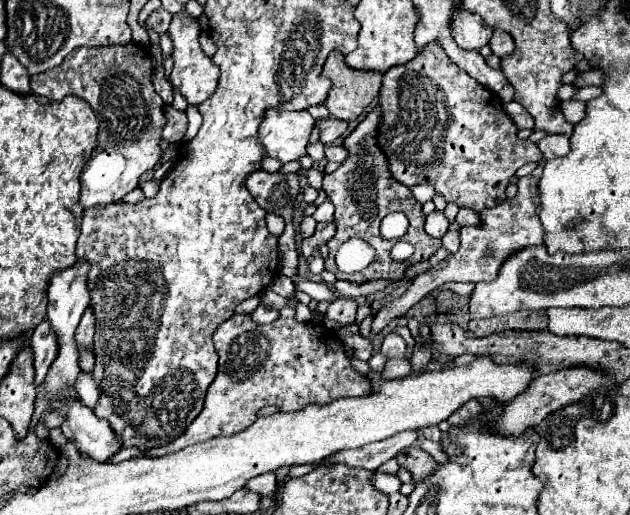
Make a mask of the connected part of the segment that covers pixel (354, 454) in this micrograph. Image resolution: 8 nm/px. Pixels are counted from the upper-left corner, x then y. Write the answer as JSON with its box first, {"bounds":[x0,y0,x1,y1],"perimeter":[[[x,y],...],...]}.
{"bounds":[328,432,416,470],"perimeter":[[[400,432],[390,436],[388,440],[380,440],[380,444],[366,444],[364,448],[356,448],[352,452],[336,452],[336,456],[328,456],[330,464],[348,464],[354,468],[376,470],[380,464],[394,458],[394,454],[402,448],[408,448],[416,442],[416,432]]]}

